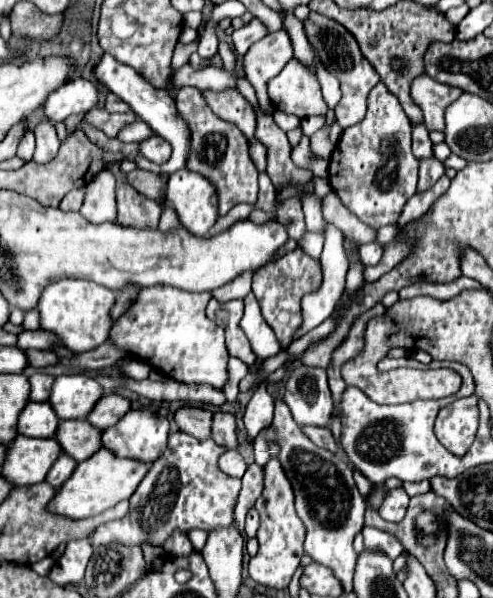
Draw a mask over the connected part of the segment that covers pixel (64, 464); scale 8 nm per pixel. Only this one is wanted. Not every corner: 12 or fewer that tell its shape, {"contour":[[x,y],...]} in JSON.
{"contour":[[61,453],[47,473],[53,489],[69,479],[75,463],[69,455]]}

